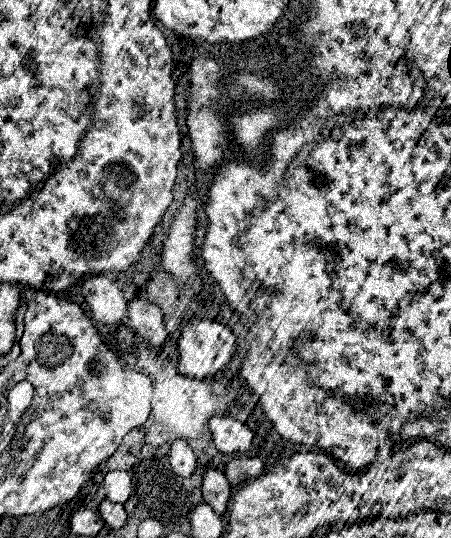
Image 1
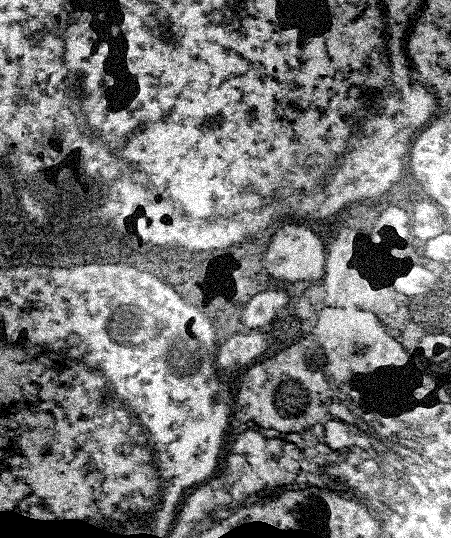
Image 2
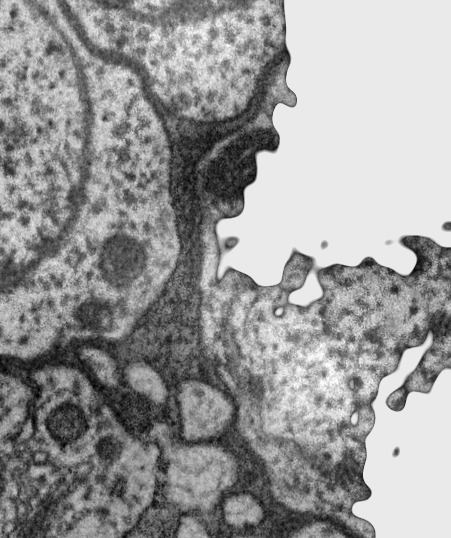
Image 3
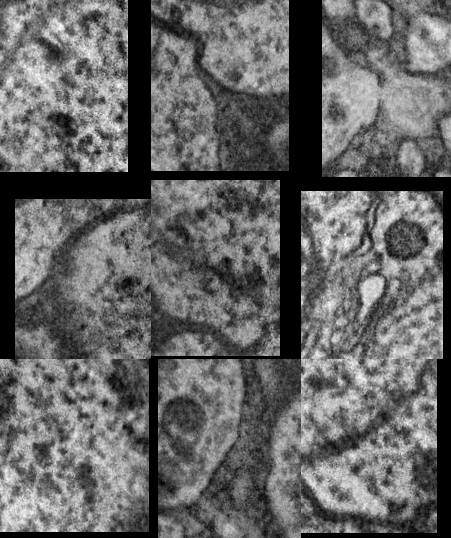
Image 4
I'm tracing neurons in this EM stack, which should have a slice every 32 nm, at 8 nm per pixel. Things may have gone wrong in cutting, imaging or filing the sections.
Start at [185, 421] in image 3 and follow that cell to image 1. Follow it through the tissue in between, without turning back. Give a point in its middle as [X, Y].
[206, 348]

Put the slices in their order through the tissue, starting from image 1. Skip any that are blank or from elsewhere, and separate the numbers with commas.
1, 4, 2, 3

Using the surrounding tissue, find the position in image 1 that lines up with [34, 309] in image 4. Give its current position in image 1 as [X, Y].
[262, 49]

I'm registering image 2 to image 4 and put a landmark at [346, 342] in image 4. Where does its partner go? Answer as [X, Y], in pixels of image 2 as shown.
[391, 463]

